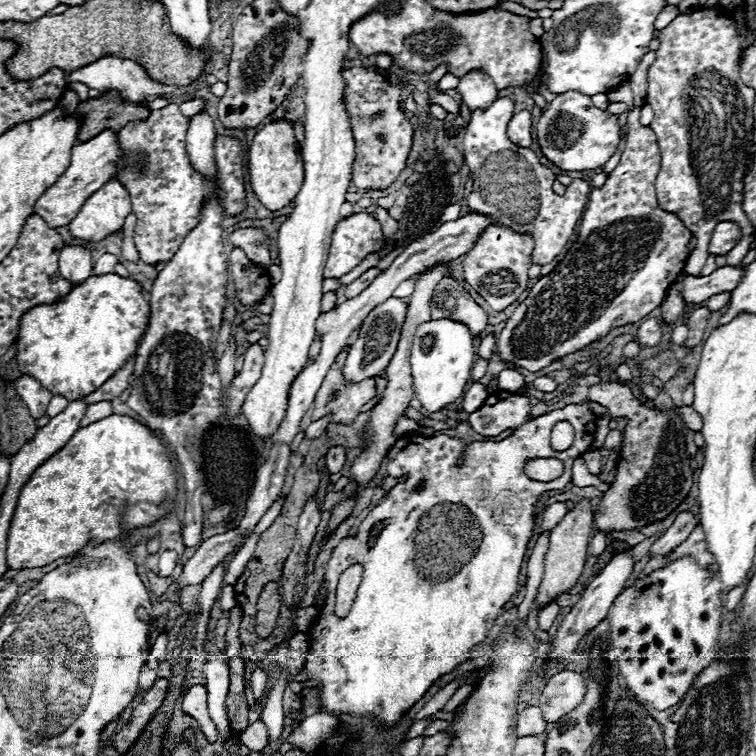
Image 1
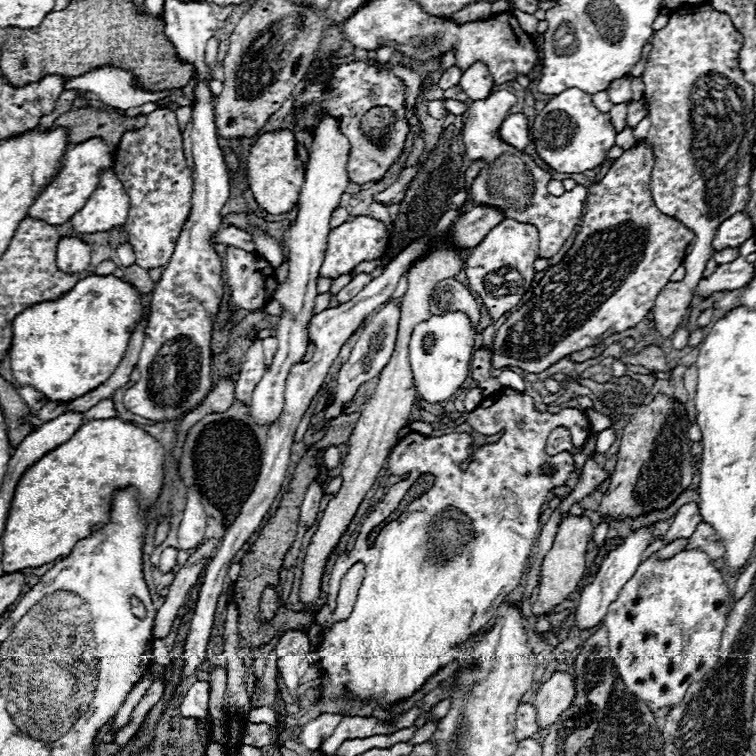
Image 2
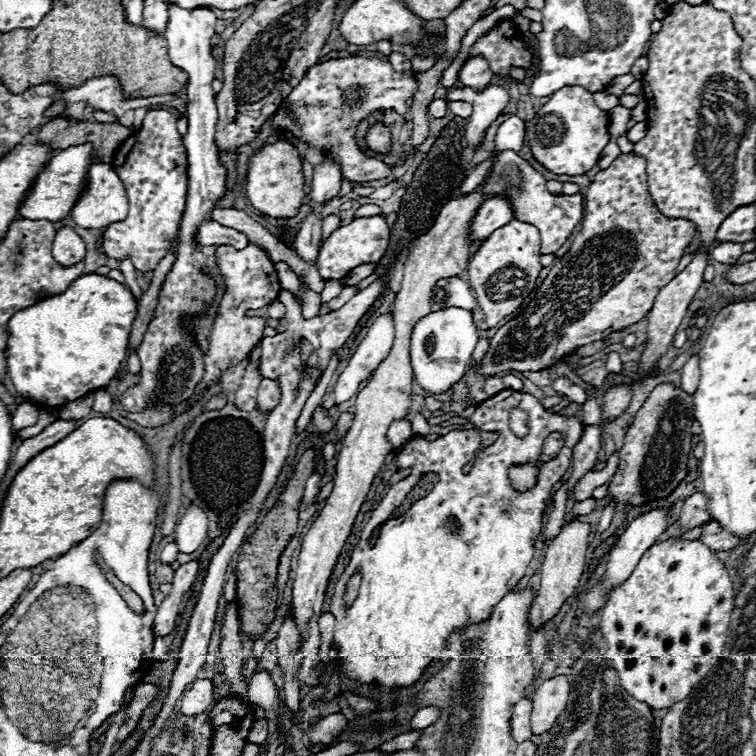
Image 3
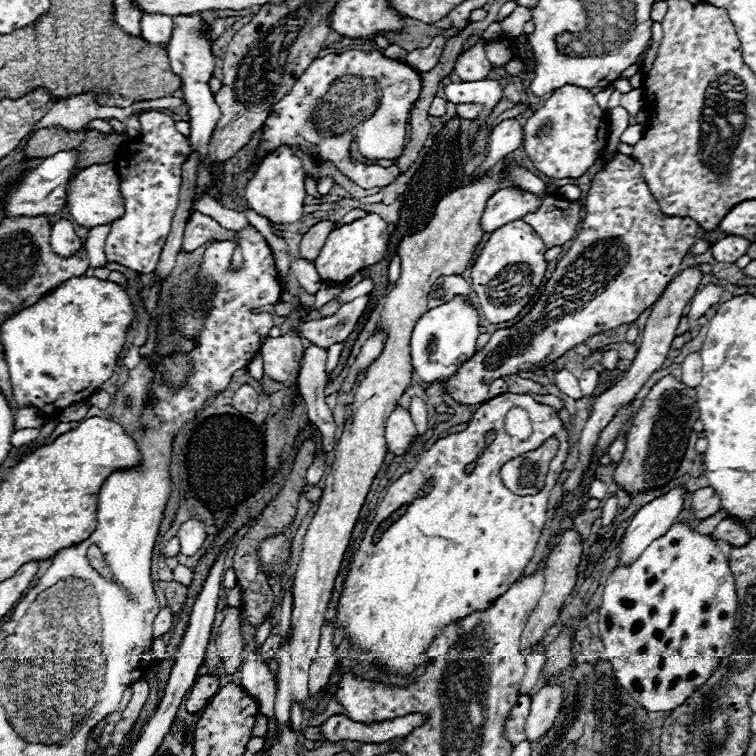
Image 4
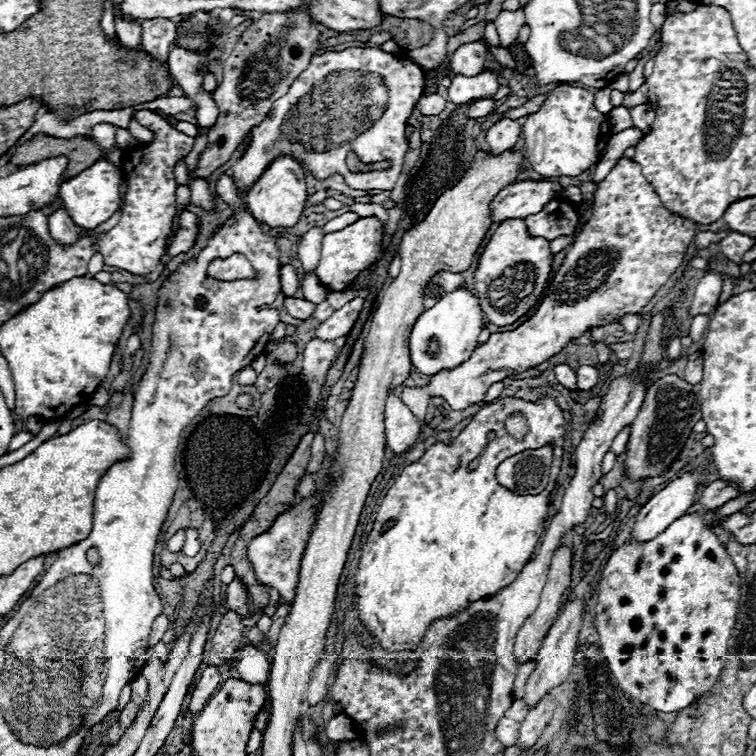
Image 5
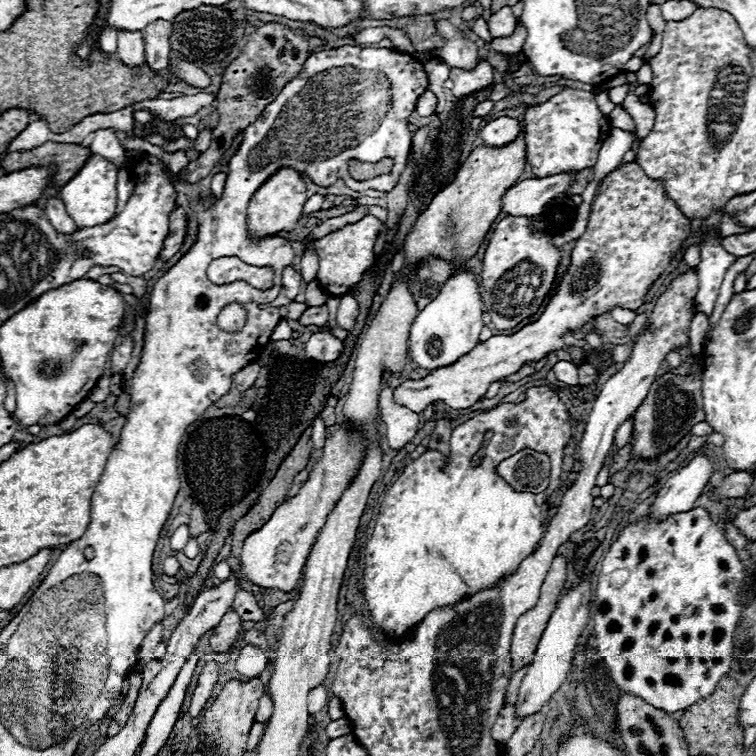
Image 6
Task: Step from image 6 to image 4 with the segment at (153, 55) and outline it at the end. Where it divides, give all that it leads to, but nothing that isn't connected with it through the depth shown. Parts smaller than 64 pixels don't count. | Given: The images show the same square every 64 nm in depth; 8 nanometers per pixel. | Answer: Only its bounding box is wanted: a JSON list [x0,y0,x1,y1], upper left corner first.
[142,14,172,46]

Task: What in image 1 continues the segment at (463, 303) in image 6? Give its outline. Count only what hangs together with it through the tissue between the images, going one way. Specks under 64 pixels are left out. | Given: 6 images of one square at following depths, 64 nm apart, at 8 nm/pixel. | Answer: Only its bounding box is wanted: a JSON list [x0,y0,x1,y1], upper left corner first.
[410,318,474,412]

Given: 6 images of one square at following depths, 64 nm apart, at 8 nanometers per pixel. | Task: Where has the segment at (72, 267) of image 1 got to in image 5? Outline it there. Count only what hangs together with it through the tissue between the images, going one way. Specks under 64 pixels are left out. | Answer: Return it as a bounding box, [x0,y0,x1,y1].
[48,208,80,246]

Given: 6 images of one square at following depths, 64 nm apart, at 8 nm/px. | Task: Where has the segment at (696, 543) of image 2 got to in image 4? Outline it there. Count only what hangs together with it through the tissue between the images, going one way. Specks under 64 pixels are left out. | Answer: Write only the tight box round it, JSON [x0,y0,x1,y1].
[710,520,748,546]

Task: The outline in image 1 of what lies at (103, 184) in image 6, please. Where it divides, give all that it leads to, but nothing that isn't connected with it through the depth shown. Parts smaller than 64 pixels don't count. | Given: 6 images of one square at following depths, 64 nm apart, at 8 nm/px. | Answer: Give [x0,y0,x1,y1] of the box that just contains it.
[68,180,132,242]

